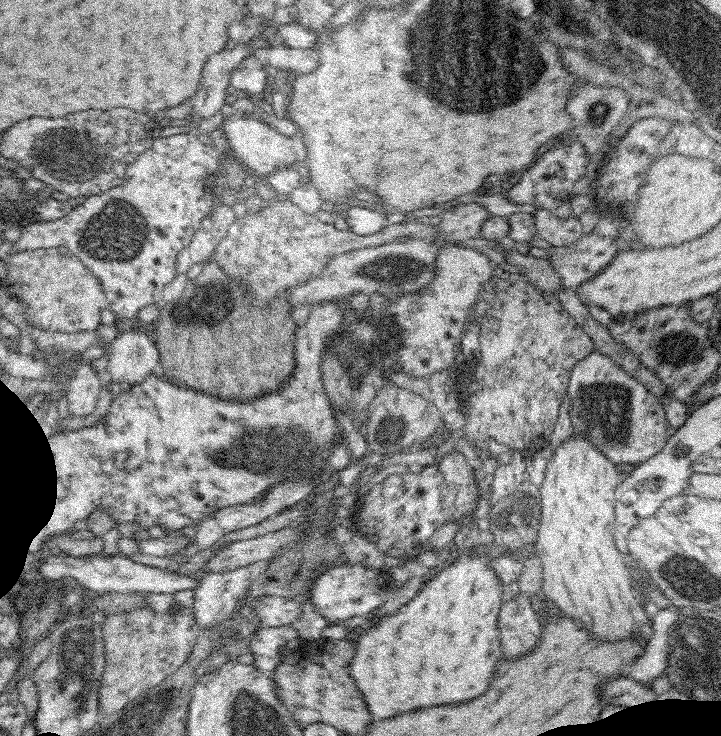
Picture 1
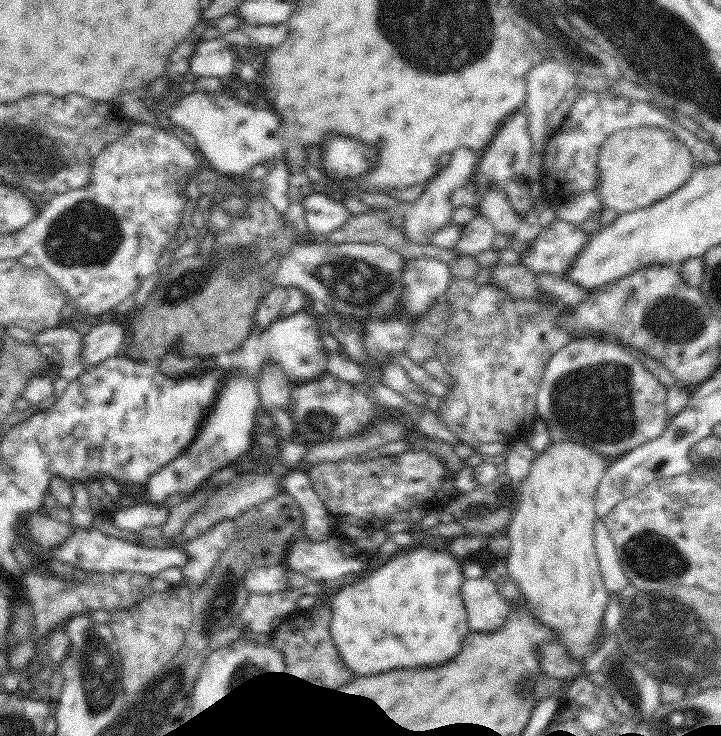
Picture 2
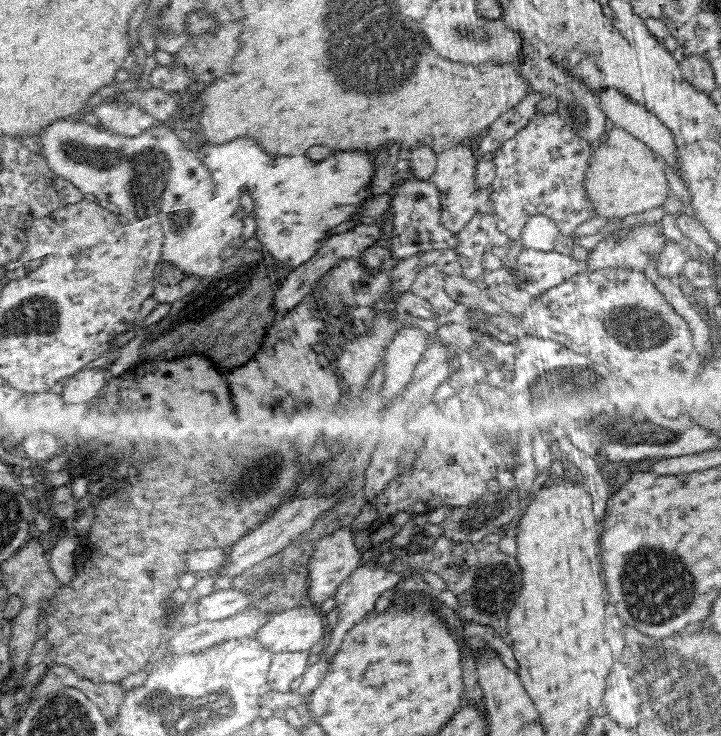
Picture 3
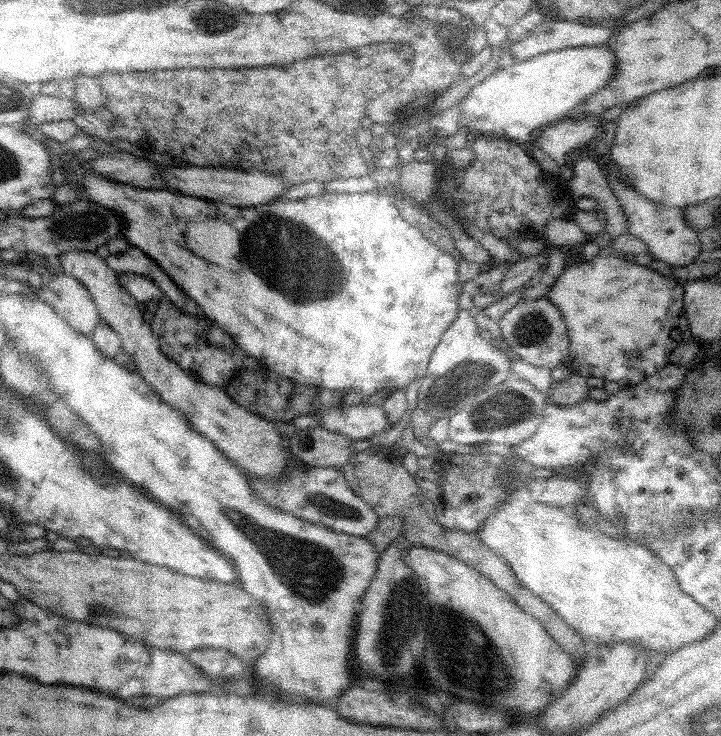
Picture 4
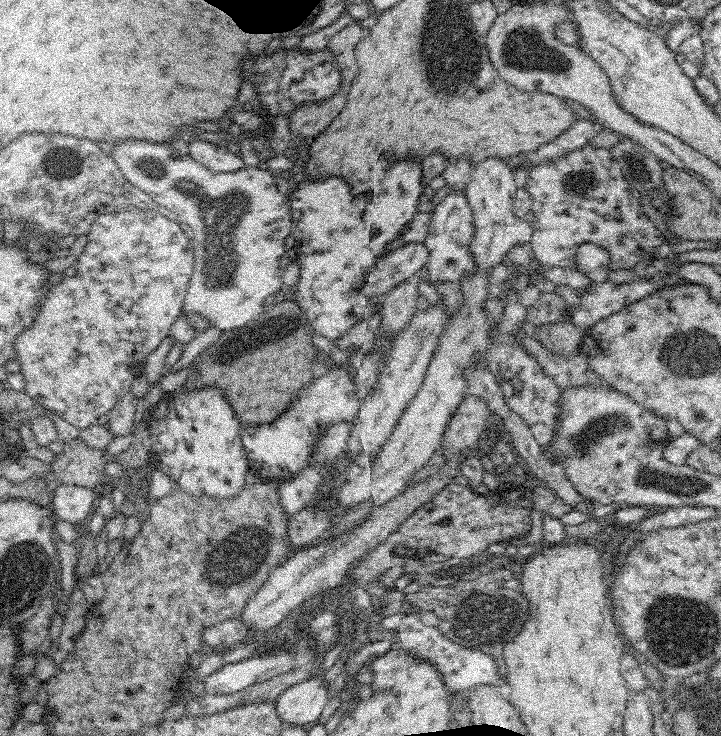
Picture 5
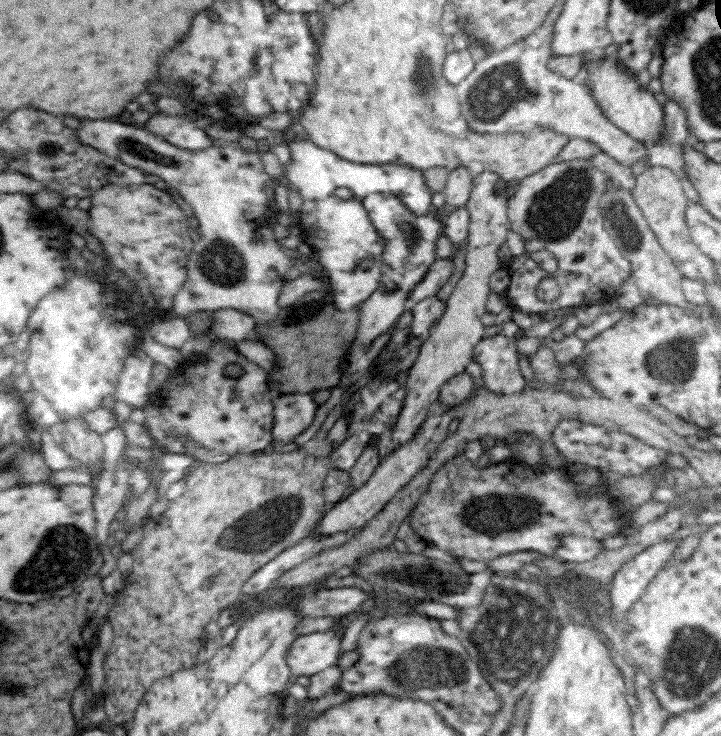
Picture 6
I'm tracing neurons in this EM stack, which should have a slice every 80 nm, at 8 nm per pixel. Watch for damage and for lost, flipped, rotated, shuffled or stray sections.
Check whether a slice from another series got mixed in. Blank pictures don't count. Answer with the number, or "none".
4

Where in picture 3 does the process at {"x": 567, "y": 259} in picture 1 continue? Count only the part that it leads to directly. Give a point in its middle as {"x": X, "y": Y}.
{"x": 536, "y": 271}

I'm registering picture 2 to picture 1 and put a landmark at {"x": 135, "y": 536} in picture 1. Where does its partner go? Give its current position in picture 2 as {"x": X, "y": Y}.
{"x": 101, "y": 513}

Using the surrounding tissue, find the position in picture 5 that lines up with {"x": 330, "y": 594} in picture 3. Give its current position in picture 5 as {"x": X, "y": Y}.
{"x": 326, "y": 666}

